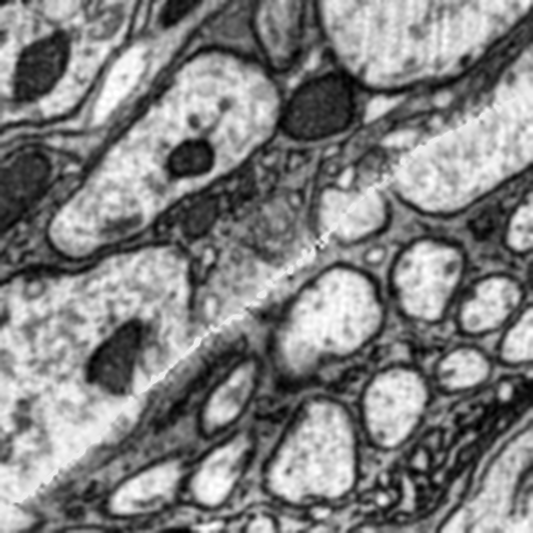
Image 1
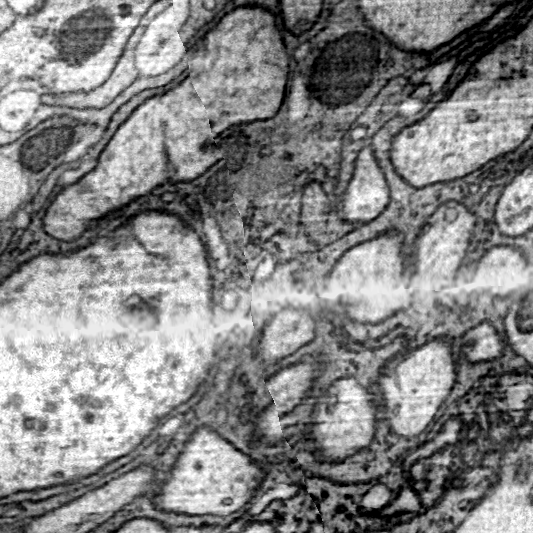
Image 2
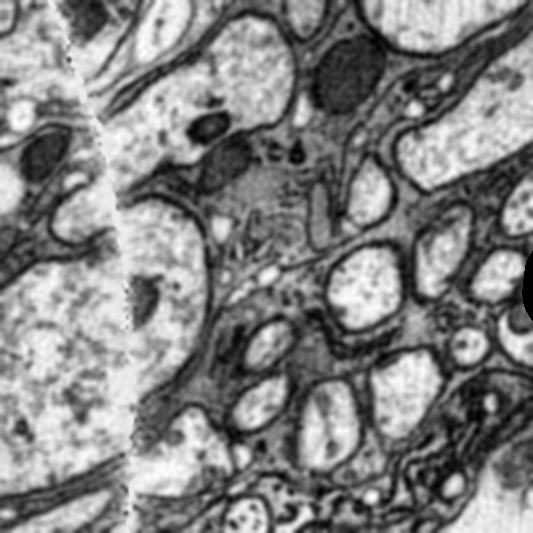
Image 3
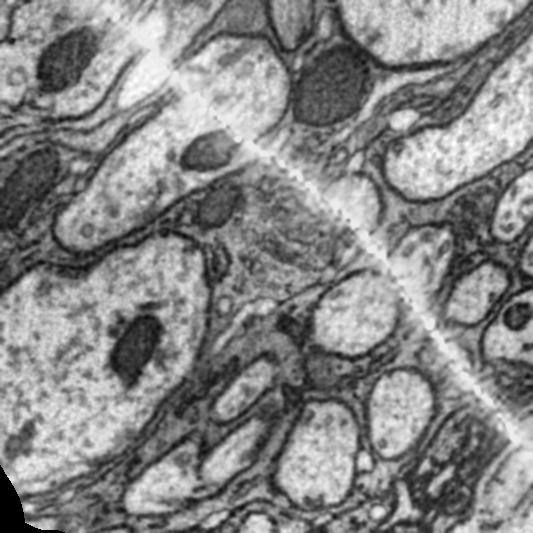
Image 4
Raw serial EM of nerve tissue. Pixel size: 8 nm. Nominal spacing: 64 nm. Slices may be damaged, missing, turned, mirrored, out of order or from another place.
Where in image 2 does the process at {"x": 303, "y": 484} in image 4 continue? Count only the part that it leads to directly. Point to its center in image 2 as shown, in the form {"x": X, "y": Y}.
{"x": 345, "y": 423}

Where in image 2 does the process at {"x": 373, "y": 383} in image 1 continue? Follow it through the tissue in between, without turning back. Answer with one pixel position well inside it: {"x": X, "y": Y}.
{"x": 414, "y": 387}

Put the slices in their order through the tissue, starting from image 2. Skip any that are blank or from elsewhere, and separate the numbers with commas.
2, 3, 4, 1

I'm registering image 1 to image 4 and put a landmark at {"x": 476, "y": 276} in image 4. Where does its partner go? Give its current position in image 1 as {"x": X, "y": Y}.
{"x": 495, "y": 285}

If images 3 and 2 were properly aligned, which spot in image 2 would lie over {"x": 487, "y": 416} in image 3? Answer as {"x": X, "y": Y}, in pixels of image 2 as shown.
{"x": 492, "y": 416}

